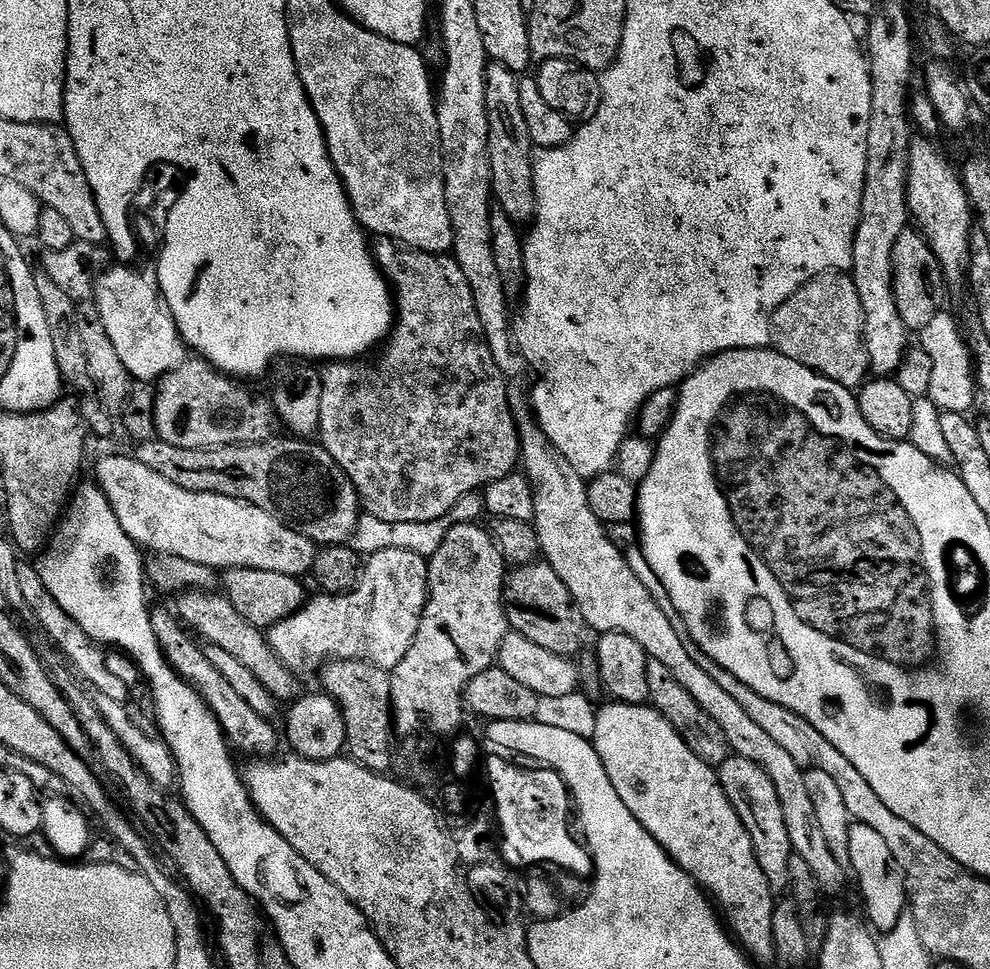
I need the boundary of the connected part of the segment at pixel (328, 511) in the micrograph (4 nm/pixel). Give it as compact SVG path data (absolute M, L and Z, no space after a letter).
M157 438L139 445L134 456L142 462L142 466L150 466L154 474L162 474L162 478L174 482L174 486L182 486L182 490L222 494L235 500L244 500L258 510L266 510L266 514L278 518L278 522L290 530L310 538L317 546L347 545L362 515L360 495L354 482L350 482L342 466L330 458L323 444L304 438L287 439L273 438L267 444L235 444L233 448L182 450L182 446L170 446L170 442Z

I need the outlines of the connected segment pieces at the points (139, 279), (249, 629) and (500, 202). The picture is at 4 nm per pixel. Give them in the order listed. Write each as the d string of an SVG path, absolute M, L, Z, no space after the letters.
M132 266L109 267L96 281L94 301L101 314L101 326L133 381L159 382L163 376L178 370L189 359L190 352L157 285L136 270Z
M210 590L179 593L175 597L174 611L201 641L222 646L222 650L226 650L233 658L238 658L238 662L242 662L242 666L246 666L246 670L250 670L250 674L254 674L254 678L258 678L258 682L266 686L266 690L277 702L295 701L302 692L300 680L296 677L299 675L280 661L278 654L268 645L267 635L251 625L242 614L238 614L238 610L224 594L214 595L216 594Z
M489 63L486 76L486 114L488 115L488 153L492 171L492 191L495 203L517 226L528 226L536 218L536 187L534 170L536 157L522 114L522 101L518 94L521 77L506 66Z

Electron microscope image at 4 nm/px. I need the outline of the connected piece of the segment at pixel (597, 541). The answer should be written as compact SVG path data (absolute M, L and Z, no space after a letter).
M509 387L508 401L520 435L522 472L534 490L534 523L540 539L540 551L558 578L566 582L566 590L570 590L574 602L582 610L589 629L596 634L628 634L642 646L642 650L646 650L649 660L662 662L662 666L666 666L666 670L670 670L674 678L686 686L698 706L702 706L702 710L706 710L706 714L710 714L710 718L722 726L722 734L726 734L732 752L762 766L762 770L770 774L770 782L774 782L778 800L782 802L782 814L786 817L786 830L790 830L793 853L801 856L810 870L814 870L821 888L829 893L842 891L846 868L832 853L818 826L814 805L806 791L805 769L800 768L798 762L794 762L794 758L790 758L790 754L786 754L786 750L782 750L782 746L778 746L778 742L774 742L774 738L770 738L770 734L766 734L766 730L762 730L762 726L758 726L758 722L746 714L746 710L742 710L731 694L726 694L726 690L718 686L711 671L708 673L692 657L693 649L686 643L681 629L672 625L673 617L661 607L661 601L652 596L649 585L641 579L637 569L628 565L619 546L608 537L609 529L600 521L598 514L590 510L585 477L580 476L578 470L566 462L566 458L562 458L534 419L529 389Z

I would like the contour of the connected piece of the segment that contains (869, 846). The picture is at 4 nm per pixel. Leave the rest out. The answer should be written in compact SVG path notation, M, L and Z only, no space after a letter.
M853 823L847 863L850 865L851 875L853 872L860 879L860 892L868 907L867 923L880 934L894 930L910 904L908 885L904 873L896 864L894 854L890 854L890 846L886 846L886 841L878 835L878 830L870 830L870 826L865 824Z

